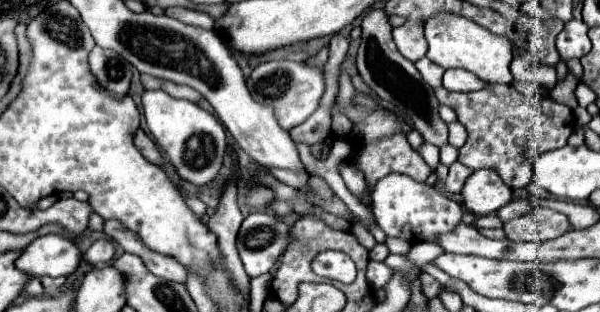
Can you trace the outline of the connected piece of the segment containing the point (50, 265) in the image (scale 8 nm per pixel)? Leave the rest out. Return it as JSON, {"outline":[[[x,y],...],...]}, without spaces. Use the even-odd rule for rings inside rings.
{"outline":[[[44,235],[22,249],[16,267],[30,277],[68,277],[80,263],[78,247],[60,235]]]}

